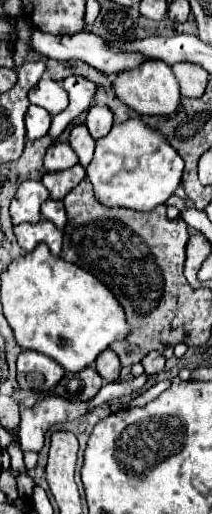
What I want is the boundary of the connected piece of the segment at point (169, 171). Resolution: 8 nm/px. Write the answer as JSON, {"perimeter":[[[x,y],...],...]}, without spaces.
{"perimeter":[[[98,104],[88,110],[86,126],[92,138],[96,138],[96,152],[86,168],[86,178],[92,184],[100,204],[110,208],[152,212],[152,208],[164,204],[176,192],[182,178],[184,160],[158,130],[148,128],[140,120],[126,120],[112,126],[110,108]]]}

